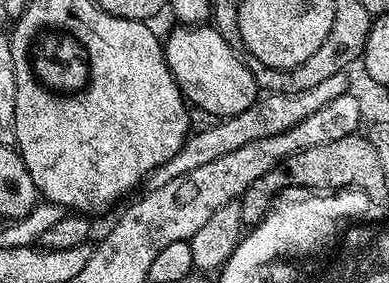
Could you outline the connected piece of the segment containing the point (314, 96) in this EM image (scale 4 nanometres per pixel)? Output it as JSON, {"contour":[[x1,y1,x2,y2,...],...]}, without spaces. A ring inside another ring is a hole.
{"contour":[[342,75,330,76,325,78,325,82,297,94,272,92,260,95,249,106,249,110,241,110,241,114,222,117,217,122,217,126,210,127,209,130,201,133,191,132,181,146,181,150,177,150,177,154,173,154,169,162,161,162,157,170,146,176,146,187,152,189,165,186,165,182,173,182,173,178,181,178,181,174,189,174,189,170,197,170,200,166,205,166,205,162,214,162,216,158,238,150,249,142,257,142,257,138,269,138,269,134,281,134,289,130,289,126,295,126,297,122,301,122,301,118,309,118,309,114,321,110,325,102,340,95,344,91,343,79]]}

